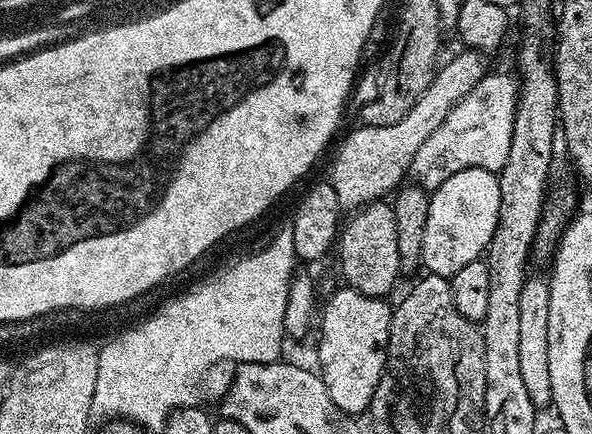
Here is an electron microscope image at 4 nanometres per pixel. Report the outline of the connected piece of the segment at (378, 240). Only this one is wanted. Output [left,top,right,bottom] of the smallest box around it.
[335,199,402,298]

